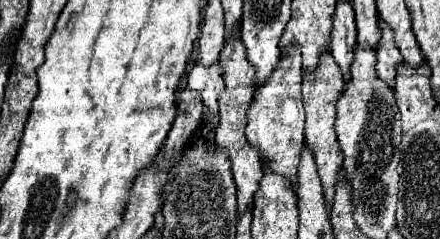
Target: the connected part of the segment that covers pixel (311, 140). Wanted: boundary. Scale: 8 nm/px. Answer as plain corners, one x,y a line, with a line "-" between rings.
325,53
325,57
321,57
321,65
317,65
317,73
303,73
303,105
305,105
305,117
307,117
305,143
315,153
315,163
319,167
319,177
321,177
321,185
323,185
323,193
329,209
333,205
337,175
343,165
343,153
339,149
337,133
335,133
335,113
337,113
335,105
343,85
345,81
341,77
341,69
337,69
337,63
333,61
331,53

